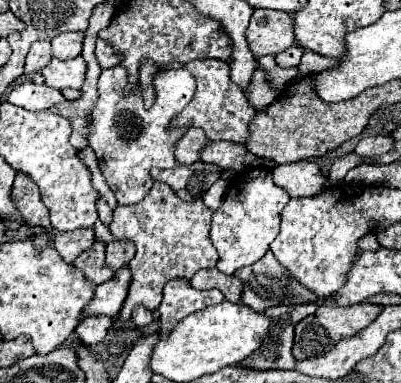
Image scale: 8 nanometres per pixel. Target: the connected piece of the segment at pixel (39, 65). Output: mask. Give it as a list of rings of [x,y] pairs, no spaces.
[[[35,41],[25,59],[25,73],[39,73],[51,61],[51,43]]]

